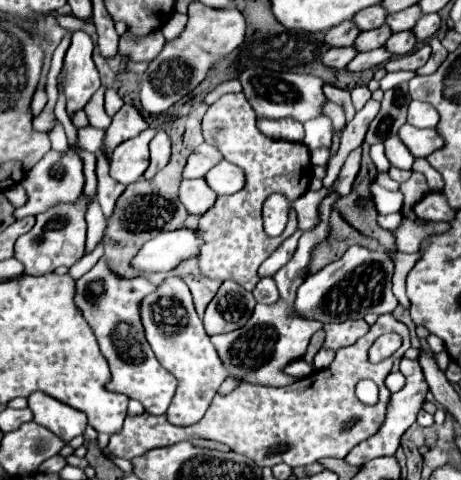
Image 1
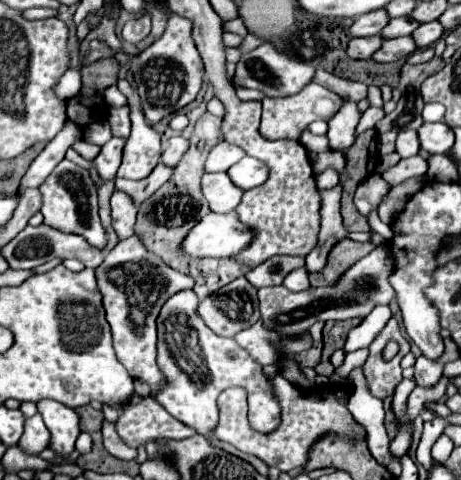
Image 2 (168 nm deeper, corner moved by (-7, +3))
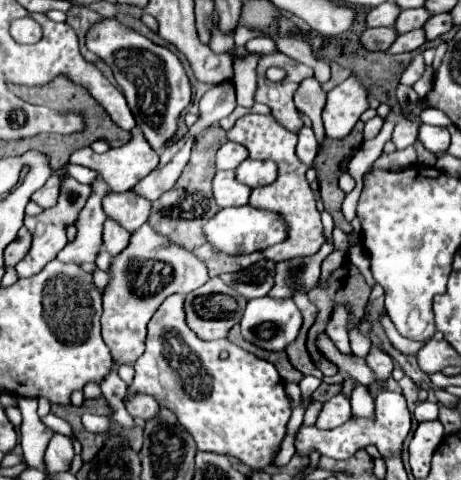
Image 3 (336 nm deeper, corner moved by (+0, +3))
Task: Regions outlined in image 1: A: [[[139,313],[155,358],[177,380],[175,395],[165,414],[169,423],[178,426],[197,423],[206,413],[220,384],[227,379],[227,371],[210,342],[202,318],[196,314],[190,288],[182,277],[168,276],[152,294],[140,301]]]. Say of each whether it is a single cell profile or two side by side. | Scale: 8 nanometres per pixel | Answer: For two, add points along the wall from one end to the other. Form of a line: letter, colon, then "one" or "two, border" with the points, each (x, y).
A: one

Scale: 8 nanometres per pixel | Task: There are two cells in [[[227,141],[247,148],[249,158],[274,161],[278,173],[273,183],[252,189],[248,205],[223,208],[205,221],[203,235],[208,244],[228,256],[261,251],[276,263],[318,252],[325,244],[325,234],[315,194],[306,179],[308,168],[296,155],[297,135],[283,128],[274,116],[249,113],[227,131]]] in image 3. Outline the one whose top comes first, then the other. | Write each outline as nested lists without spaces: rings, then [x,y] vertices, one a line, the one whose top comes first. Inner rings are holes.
[[[246,114],[236,120],[236,124],[227,131],[227,141],[236,142],[248,149],[249,158],[272,160],[278,167],[276,181],[266,186],[256,187],[248,199],[248,205],[260,211],[273,212],[284,220],[287,226],[286,237],[280,243],[261,249],[267,260],[276,263],[291,258],[312,256],[325,244],[322,220],[306,179],[307,166],[296,155],[298,137],[280,125],[274,116]]]
[[[249,205],[223,208],[209,217],[203,227],[203,235],[208,244],[221,255],[228,256],[259,252],[263,248],[280,243],[286,237],[286,232],[286,223],[279,215],[253,209]]]

